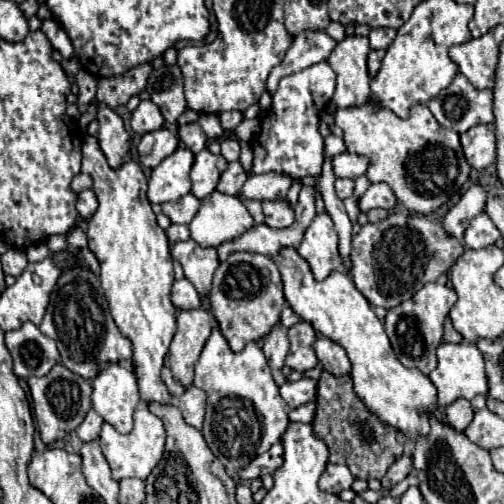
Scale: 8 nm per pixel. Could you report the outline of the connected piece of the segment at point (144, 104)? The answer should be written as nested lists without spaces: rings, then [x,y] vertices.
[[[142,100],[140,106],[132,112],[132,130],[136,134],[154,132],[164,126],[164,116],[160,114],[158,106],[150,100]]]

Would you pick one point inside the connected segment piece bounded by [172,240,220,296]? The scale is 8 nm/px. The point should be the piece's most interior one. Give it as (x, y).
(199, 263)

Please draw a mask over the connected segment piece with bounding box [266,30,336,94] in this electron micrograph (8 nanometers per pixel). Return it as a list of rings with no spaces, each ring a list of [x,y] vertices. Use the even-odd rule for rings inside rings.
[[[302,32],[300,36],[296,36],[296,40],[292,42],[290,50],[286,52],[282,64],[278,64],[278,68],[274,68],[274,72],[270,72],[268,80],[266,80],[266,88],[270,94],[276,92],[280,78],[298,72],[302,68],[308,68],[312,64],[324,62],[330,58],[330,52],[336,48],[336,40],[332,40],[326,32]]]

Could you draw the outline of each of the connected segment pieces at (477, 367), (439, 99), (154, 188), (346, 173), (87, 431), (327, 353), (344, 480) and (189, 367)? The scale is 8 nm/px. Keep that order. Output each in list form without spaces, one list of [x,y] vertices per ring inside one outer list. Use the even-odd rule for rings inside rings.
[[[460,342],[460,344],[440,344],[438,346],[438,368],[430,372],[430,380],[438,390],[438,404],[442,408],[450,406],[460,396],[472,400],[478,394],[488,394],[488,378],[484,370],[484,356],[476,344]]]
[[[456,74],[452,84],[428,102],[428,108],[444,128],[458,134],[494,120],[492,90],[476,90],[462,74]]]
[[[178,148],[166,160],[162,160],[150,174],[148,200],[152,204],[164,204],[178,200],[190,192],[190,168],[194,154],[188,148]]]
[[[338,154],[332,158],[332,164],[334,164],[334,174],[338,178],[350,178],[350,180],[356,180],[358,176],[362,176],[368,166],[370,166],[370,160],[366,160],[366,156],[360,156],[360,154]]]
[[[90,410],[90,412],[86,414],[86,418],[84,418],[84,422],[76,428],[76,432],[78,432],[80,440],[84,440],[84,442],[94,440],[94,438],[100,434],[102,422],[104,422],[104,420],[102,420],[94,410]]]
[[[324,336],[316,338],[316,342],[312,344],[320,364],[324,364],[324,370],[334,374],[334,376],[342,376],[342,374],[348,374],[350,372],[350,362],[348,362],[348,356],[344,352],[344,348]]]
[[[328,464],[324,474],[320,476],[320,490],[330,492],[330,494],[340,494],[342,490],[348,490],[354,482],[354,476],[350,474],[350,470],[346,466],[338,466],[338,464]]]
[[[206,308],[180,310],[178,328],[170,344],[170,368],[182,386],[190,386],[194,378],[194,364],[210,338],[212,314]]]

